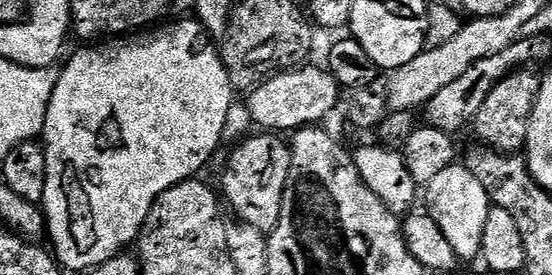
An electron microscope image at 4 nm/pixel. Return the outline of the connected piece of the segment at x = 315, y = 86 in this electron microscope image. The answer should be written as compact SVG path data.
M296 66L276 72L256 88L250 89L247 112L263 127L260 129L275 134L291 134L300 128L318 125L338 106L341 85L322 67L307 67Z

